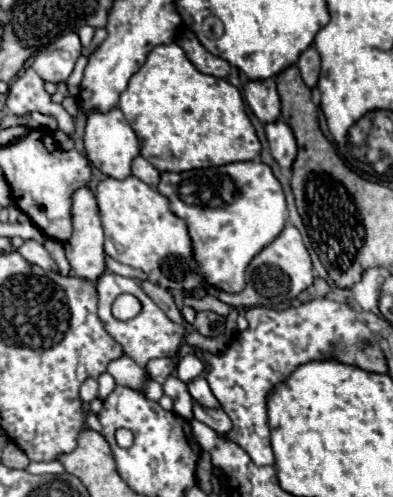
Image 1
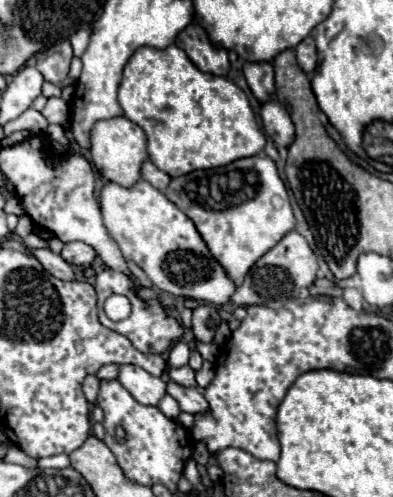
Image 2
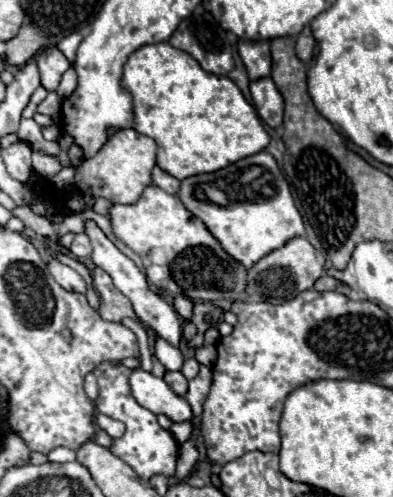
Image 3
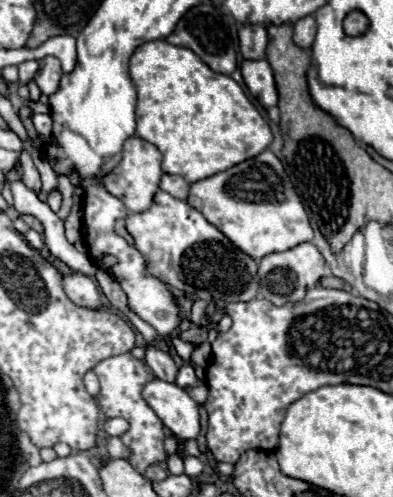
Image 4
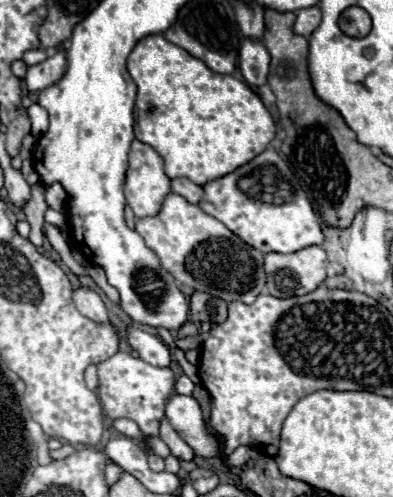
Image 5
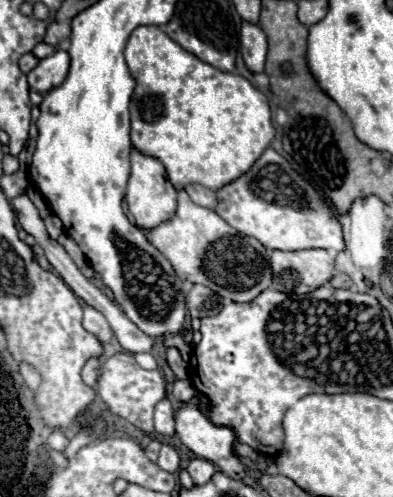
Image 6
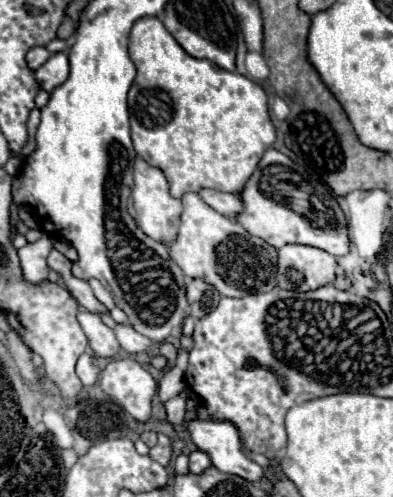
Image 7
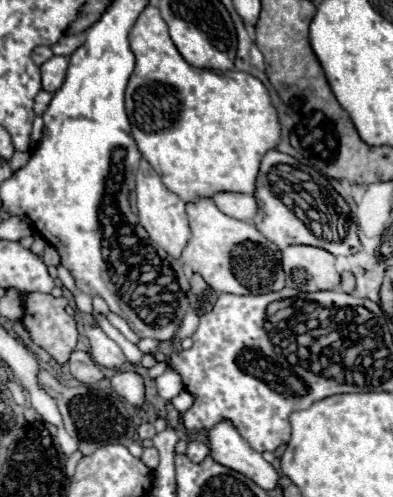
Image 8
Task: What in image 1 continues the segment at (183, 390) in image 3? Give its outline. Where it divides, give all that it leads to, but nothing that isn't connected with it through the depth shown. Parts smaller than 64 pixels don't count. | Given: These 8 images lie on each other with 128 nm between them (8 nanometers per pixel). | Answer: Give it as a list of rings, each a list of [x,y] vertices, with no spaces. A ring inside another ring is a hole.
[[[194,402],[194,418],[208,424],[212,430],[216,430],[222,436],[226,436],[232,430],[232,420],[228,420],[228,414],[220,408],[210,410],[210,408],[204,408],[198,402]]]

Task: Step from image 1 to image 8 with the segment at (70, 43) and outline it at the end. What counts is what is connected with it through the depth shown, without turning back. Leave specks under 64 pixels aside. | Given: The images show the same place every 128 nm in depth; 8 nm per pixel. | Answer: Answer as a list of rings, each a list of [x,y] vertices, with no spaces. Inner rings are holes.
[[[52,56],[48,62],[44,62],[40,66],[42,88],[46,92],[56,92],[66,78],[66,68],[68,68],[68,58],[64,56]]]

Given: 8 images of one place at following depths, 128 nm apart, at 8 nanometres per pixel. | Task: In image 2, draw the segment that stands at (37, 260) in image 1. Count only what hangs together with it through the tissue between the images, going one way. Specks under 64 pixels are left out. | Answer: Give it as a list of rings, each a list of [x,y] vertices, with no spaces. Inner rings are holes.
[[[36,248],[32,250],[32,254],[36,256],[36,260],[40,260],[40,264],[54,276],[60,280],[74,280],[74,270],[72,266],[58,254],[50,252],[48,248]]]

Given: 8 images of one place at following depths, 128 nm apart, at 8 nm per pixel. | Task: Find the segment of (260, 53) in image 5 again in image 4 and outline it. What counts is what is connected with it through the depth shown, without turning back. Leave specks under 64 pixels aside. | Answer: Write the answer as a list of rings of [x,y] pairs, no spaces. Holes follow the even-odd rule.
[[[244,60],[242,76],[244,76],[244,82],[250,90],[250,96],[256,100],[256,104],[262,110],[268,110],[278,104],[276,82],[272,76],[272,68],[266,60],[256,60],[256,62]]]

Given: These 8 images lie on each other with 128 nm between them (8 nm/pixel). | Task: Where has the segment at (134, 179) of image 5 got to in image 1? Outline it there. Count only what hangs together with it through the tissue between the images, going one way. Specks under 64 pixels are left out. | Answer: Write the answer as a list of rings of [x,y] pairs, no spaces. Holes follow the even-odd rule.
[[[112,108],[108,112],[100,112],[100,110],[92,110],[88,114],[88,122],[86,122],[86,134],[84,134],[84,146],[86,146],[86,156],[88,160],[106,176],[112,178],[126,178],[130,174],[130,164],[132,160],[140,154],[140,142],[134,134],[134,130],[130,128],[130,124],[126,122],[124,114],[120,112],[120,108]]]

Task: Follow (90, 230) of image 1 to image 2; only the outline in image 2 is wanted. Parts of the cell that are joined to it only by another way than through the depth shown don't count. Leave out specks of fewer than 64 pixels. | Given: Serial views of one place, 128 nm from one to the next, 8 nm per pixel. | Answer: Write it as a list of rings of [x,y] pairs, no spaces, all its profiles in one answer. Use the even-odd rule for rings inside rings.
[[[68,242],[68,244],[64,244],[64,250],[60,256],[74,266],[88,268],[88,266],[92,266],[92,262],[96,258],[96,250],[84,242]]]

